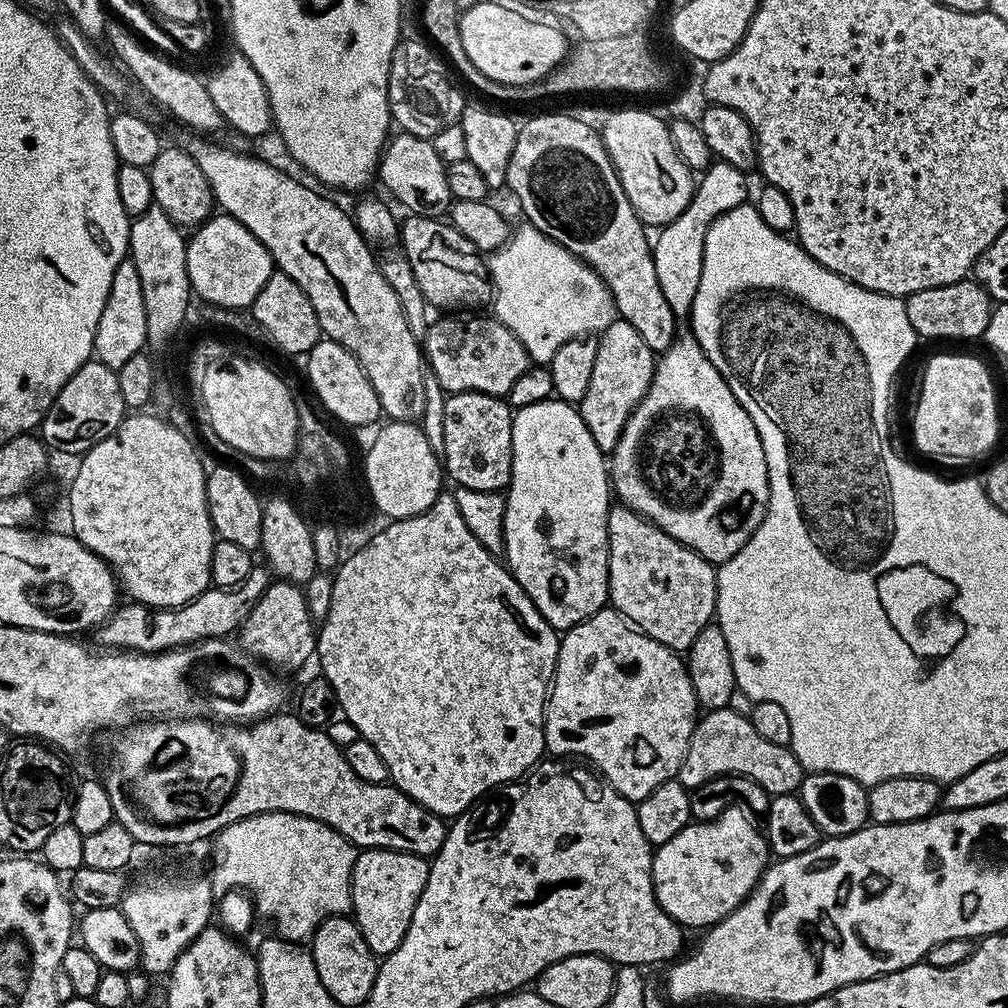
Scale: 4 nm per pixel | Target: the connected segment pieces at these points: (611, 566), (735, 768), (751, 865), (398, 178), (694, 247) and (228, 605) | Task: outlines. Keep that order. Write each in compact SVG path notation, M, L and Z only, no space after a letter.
M623 506L608 510L608 598L629 624L645 632L654 642L683 653L702 634L716 614L716 568L703 560L682 542L670 538L663 530L644 516Z
M730 707L705 711L687 740L684 761L678 764L678 779L689 790L698 789L721 776L739 776L757 783L770 797L791 796L799 793L800 783L806 775L791 747L766 742L745 713L735 712Z
M728 806L720 816L714 817L713 820L687 824L678 834L674 834L674 838L670 838L670 842L661 844L655 849L652 858L652 885L656 891L656 901L662 906L662 910L666 910L666 914L669 918L675 920L677 924L688 930L691 930L691 928L707 930L711 928L713 924L717 924L719 920L726 919L726 917L756 889L756 883L760 881L760 877L764 875L765 869L769 867L770 853L768 850L768 841L763 831L758 827L757 821L756 824L754 821L756 820L750 815L747 807Z
M409 132L393 135L384 145L378 169L378 180L409 213L417 216L435 216L449 211L453 203L450 185L446 182L446 163L438 156L433 141L423 140Z
M717 159L699 177L695 185L692 200L688 208L678 214L670 223L663 225L660 232L654 236L652 244L652 257L656 263L658 274L658 286L662 286L662 294L666 302L670 302L670 310L678 318L684 318L692 311L694 294L698 290L698 282L702 274L702 262L704 261L704 239L708 233L708 227L730 208L736 208L749 199L748 180L743 171Z
M254 566L246 578L233 588L209 586L198 598L177 608L157 608L155 611L147 604L128 602L128 605L117 607L112 615L95 629L94 636L101 640L108 650L126 652L168 652L172 648L184 648L196 644L199 640L221 640L239 633L246 622L250 610L266 594L268 585L273 583L272 572L264 566Z

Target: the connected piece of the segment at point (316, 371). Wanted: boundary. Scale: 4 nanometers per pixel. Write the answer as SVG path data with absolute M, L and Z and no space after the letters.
M321 338L306 353L307 360L308 380L312 383L317 398L324 403L324 408L330 415L337 416L342 423L350 424L350 426L377 423L381 419L378 394L374 394L374 386L370 378L342 345L335 344L333 340Z

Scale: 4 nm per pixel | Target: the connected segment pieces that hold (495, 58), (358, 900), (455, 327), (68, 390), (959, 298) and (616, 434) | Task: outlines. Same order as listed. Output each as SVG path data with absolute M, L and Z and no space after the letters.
M483 2L461 11L460 33L466 54L486 78L507 84L529 84L541 80L564 61L570 51L570 40L559 27L526 22L519 14L507 11L494 2Z
M370 848L361 851L354 862L352 871L351 919L356 921L358 930L378 957L389 956L406 938L410 918L414 918L414 906L426 886L429 861L418 854L395 852L385 848Z
M444 318L422 336L422 350L429 366L447 393L480 392L505 397L514 382L530 367L528 351L506 325L489 318Z
M89 360L67 380L55 402L44 413L40 438L49 449L80 456L117 429L128 407L122 398L117 371L97 360Z
M965 278L954 282L950 286L934 286L930 290L918 290L910 294L904 300L906 306L906 318L910 318L910 326L917 337L928 340L976 340L979 341L984 335L987 324L990 322L994 301L988 295L987 290L975 279Z
M617 318L605 332L599 333L590 386L586 386L586 396L580 400L578 411L590 430L590 438L594 438L601 452L611 453L620 441L630 414L646 394L656 373L656 362L657 357L650 346L642 342L642 334L638 334L630 322Z

